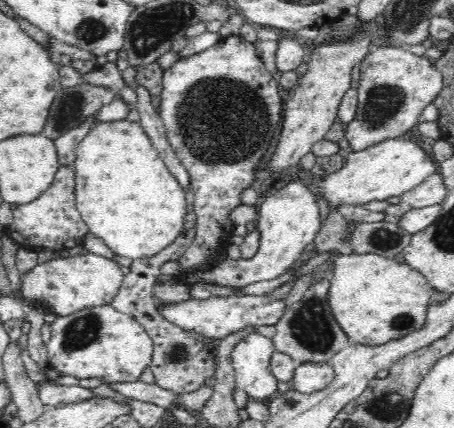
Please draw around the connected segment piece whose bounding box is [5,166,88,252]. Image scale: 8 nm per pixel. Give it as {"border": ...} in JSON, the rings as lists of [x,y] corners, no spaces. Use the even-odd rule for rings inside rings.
{"border":[[[59,167],[55,172],[50,189],[45,189],[35,199],[27,203],[12,203],[14,218],[5,227],[5,234],[12,238],[20,247],[39,250],[64,250],[84,244],[88,234],[87,224],[75,205],[75,173],[73,168]]]}

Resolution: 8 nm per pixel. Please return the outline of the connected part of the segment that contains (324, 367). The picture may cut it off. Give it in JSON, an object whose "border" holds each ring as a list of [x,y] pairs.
{"border":[[[329,362],[299,363],[290,384],[293,390],[308,394],[326,388],[334,373],[333,366]]]}

